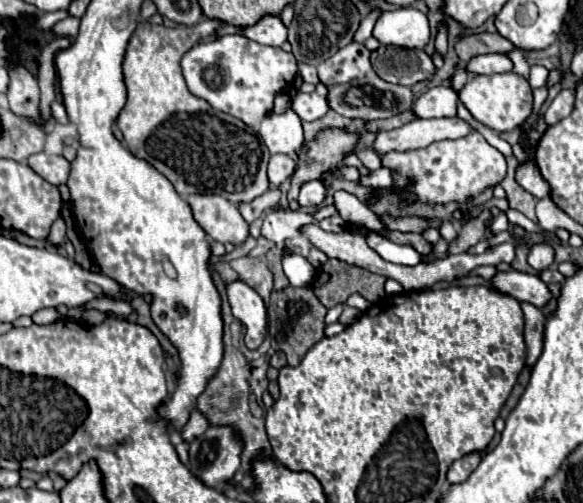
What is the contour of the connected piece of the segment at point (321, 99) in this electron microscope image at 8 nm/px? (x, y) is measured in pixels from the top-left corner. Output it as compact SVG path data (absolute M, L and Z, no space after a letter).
M319 85L319 91L315 91L315 93L297 91L297 95L293 97L293 111L297 111L301 121L315 121L315 119L323 117L329 111L327 89L323 85Z

